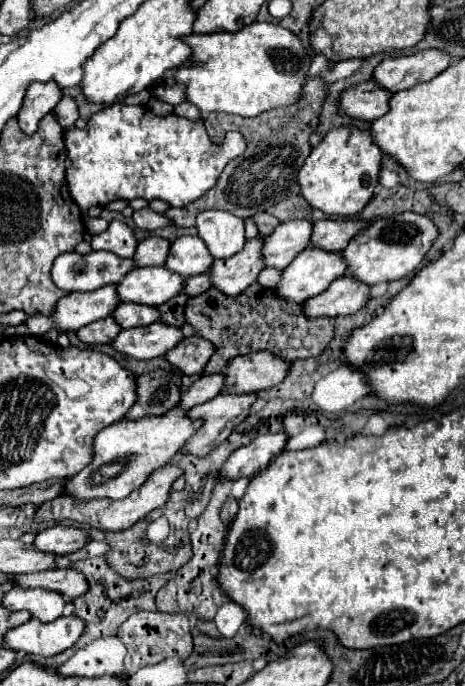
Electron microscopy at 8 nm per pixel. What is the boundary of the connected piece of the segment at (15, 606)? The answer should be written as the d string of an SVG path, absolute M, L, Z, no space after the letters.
M11 588L3 596L1 604L7 610L27 610L27 612L31 612L33 618L37 618L41 622L53 622L59 616L63 616L63 608L67 602L63 600L63 596L59 596L57 592L51 592L51 590Z

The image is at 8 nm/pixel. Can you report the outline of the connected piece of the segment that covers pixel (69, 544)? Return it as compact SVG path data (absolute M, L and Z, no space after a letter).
M53 526L39 532L33 540L33 548L51 554L71 554L81 550L89 542L87 534L71 526Z

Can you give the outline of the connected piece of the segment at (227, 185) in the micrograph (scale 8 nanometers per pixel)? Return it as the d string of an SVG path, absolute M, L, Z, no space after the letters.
M311 78L303 84L301 98L297 100L297 104L291 104L291 108L275 108L255 118L239 118L225 112L207 114L205 128L215 144L223 142L227 130L241 130L247 140L247 150L243 156L237 156L225 166L215 188L211 188L211 192L205 192L199 200L195 200L195 204L187 204L183 208L169 208L165 216L171 220L171 224L189 228L195 224L197 212L203 210L225 210L239 218L249 218L255 212L265 212L269 206L283 200L297 186L297 172L303 166L307 154L311 152L309 136L319 122L325 90L325 82L321 82L319 78Z

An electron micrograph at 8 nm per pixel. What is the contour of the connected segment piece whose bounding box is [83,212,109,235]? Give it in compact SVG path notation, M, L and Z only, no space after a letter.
M87 212L83 214L83 217L85 219L85 226L87 226L87 232L91 235L99 234L108 228L109 223L100 217L91 218Z

